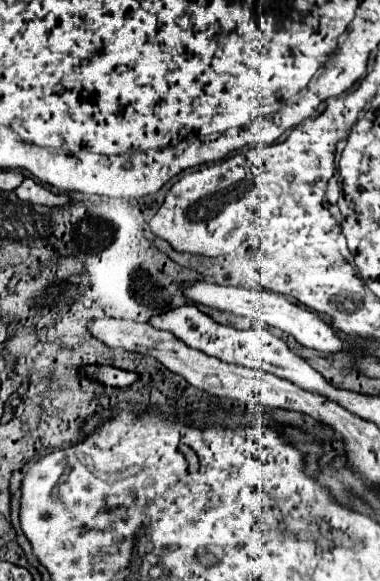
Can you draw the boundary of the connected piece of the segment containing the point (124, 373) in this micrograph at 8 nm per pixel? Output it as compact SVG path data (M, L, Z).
M115 368L115 382L113 386L115 388L125 388L125 386L131 386L133 382L139 380L139 374L137 372L129 372L129 370L121 370L121 368Z

